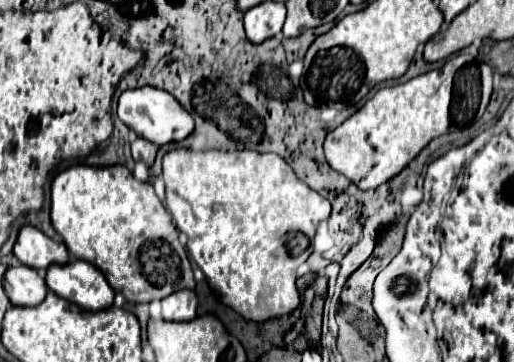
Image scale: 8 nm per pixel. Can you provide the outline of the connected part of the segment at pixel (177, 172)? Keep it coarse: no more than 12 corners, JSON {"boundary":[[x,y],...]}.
{"boundary":[[175,149],[163,203],[225,305],[299,305],[331,203],[281,155]]}

